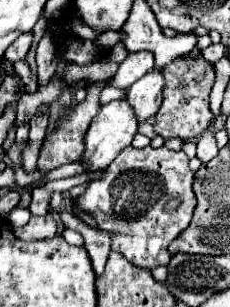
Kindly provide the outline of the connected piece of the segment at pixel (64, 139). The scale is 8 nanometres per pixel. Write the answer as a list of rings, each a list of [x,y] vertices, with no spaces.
[[[110,80],[92,82],[88,86],[86,100],[80,102],[78,106],[70,108],[66,112],[66,116],[60,120],[58,130],[48,134],[48,138],[44,140],[44,146],[40,150],[40,158],[38,158],[40,172],[46,174],[48,170],[58,168],[62,164],[78,162],[78,158],[82,156],[82,150],[84,150],[84,134],[86,134],[92,118],[100,110],[98,98],[100,98],[102,88],[108,86],[108,82]]]

